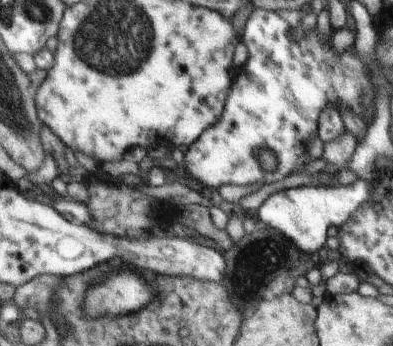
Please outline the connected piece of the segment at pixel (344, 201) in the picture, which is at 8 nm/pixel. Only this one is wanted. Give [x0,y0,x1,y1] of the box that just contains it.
[253,181,369,257]

